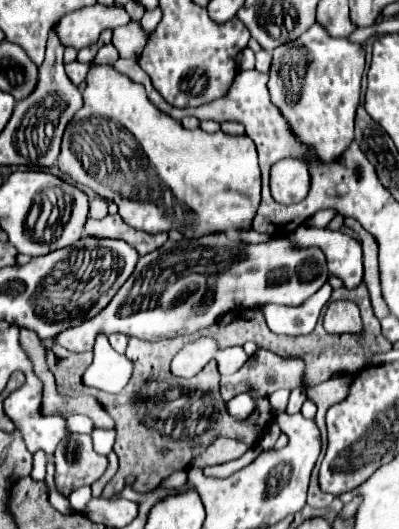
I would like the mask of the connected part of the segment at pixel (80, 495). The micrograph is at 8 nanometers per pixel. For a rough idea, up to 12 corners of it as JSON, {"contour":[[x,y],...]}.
{"contour":[[90,486],[69,496],[74,511],[83,511],[92,499]]}

